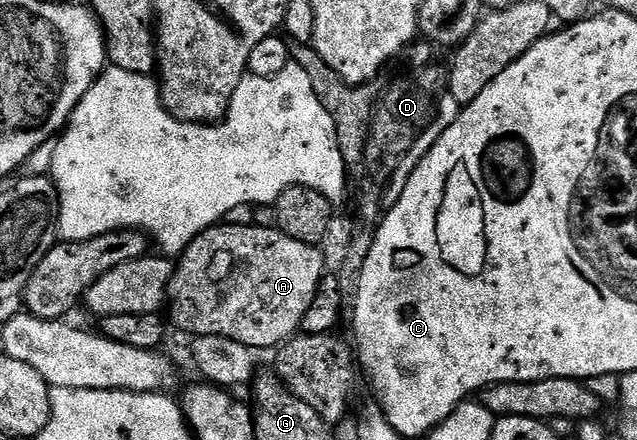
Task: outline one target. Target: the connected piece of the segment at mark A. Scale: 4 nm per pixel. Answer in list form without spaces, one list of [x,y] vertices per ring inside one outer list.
[[[230,222],[209,227],[181,252],[179,259],[182,260],[177,260],[170,282],[169,322],[187,331],[190,337],[232,337],[232,341],[240,341],[240,345],[277,349],[299,334],[304,313],[308,313],[308,305],[312,305],[312,297],[316,297],[316,289],[327,270],[326,263],[315,244],[296,241],[296,237],[288,237],[277,226],[245,227],[242,223]]]

